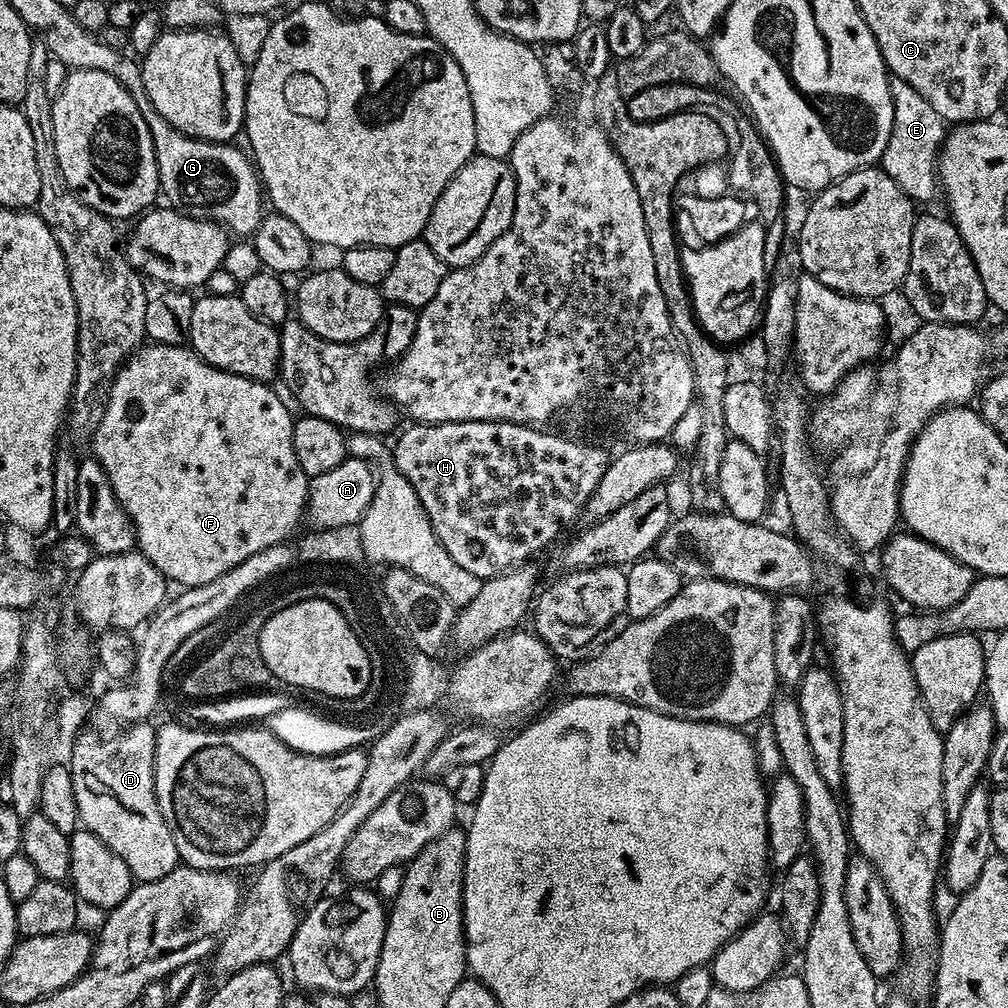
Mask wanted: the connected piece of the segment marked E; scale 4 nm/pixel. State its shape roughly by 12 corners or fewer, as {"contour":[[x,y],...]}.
{"contour":[[892,80],[879,167],[913,202],[938,196],[946,122]]}

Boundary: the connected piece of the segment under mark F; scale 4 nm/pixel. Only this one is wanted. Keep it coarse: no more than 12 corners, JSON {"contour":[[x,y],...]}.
{"contour":[[145,343],[91,455],[185,589],[305,519],[275,387]]}

